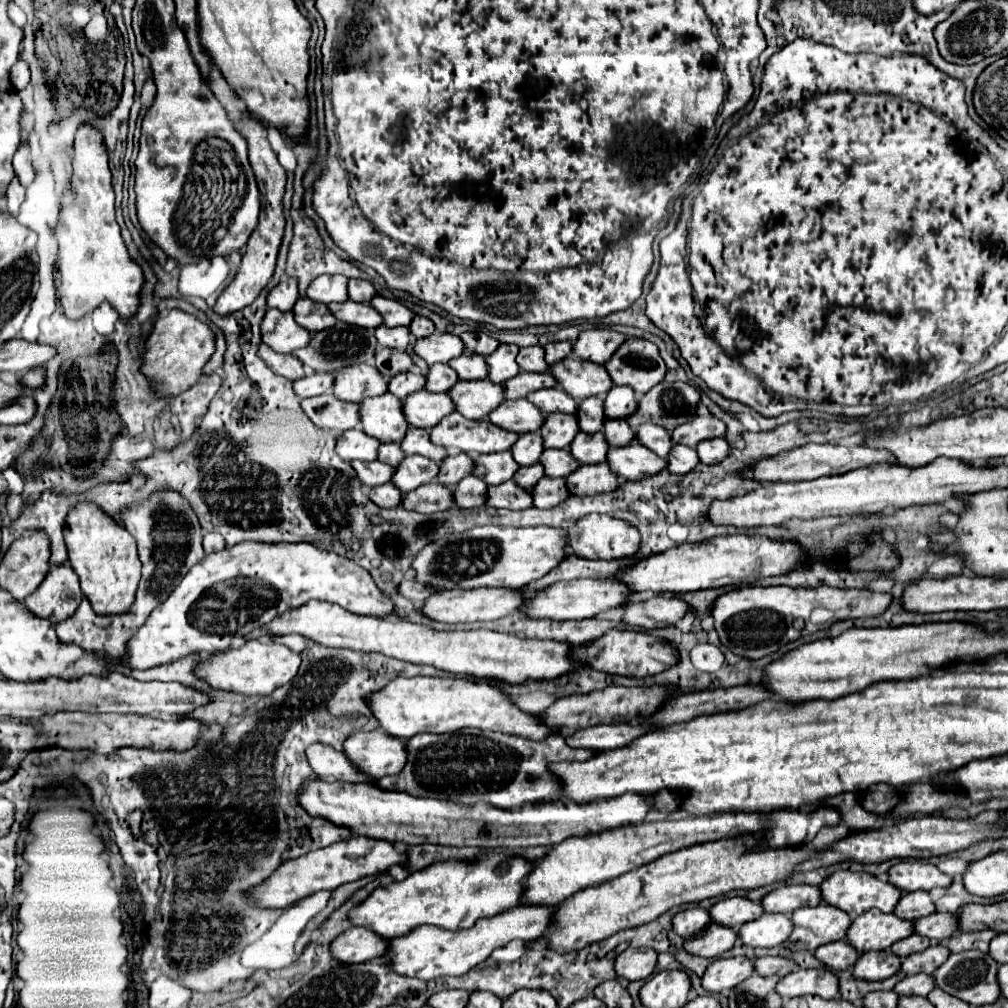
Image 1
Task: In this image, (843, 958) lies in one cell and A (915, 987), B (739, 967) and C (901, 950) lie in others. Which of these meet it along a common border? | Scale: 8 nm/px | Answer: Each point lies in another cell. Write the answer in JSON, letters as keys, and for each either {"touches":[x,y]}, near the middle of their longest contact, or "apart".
{"A":"apart","B":"apart","C":"apart"}

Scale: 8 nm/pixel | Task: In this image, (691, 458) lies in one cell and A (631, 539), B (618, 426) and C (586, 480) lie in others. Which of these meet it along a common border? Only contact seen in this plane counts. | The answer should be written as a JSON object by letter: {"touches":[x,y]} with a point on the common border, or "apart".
{"A":"apart","B":"apart","C":"apart"}

